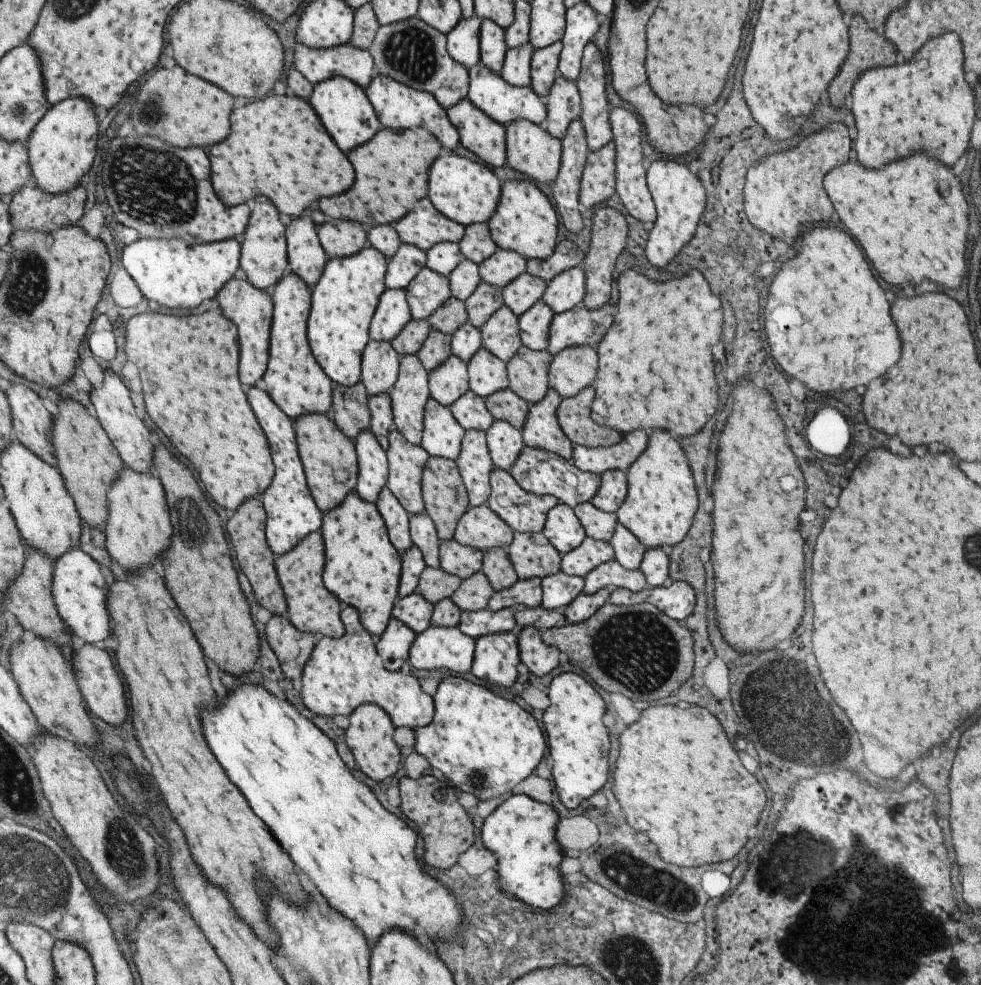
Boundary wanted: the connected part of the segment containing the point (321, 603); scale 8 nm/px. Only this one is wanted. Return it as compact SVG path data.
M320 532L310 533L286 554L276 556L275 569L287 600L286 617L300 631L320 638L340 638L345 633L340 600L323 583L325 546Z

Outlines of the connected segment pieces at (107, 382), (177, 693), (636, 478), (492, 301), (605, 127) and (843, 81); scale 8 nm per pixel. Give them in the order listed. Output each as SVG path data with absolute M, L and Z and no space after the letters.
M111 370L104 371L102 388L91 391L91 403L98 415L98 420L112 444L119 452L124 466L139 473L153 473L153 458L155 454L155 436L146 427L146 424L136 415L134 404L130 399L130 392L124 385L121 377L116 376Z
M152 568L126 574L128 578L124 582L116 582L115 578L108 610L116 624L114 634L120 644L116 648L116 660L128 684L136 738L152 764L152 776L172 818L186 836L192 860L210 884L226 890L240 920L270 944L270 948L276 948L276 930L268 924L264 902L256 892L258 874L270 880L286 902L304 904L308 894L300 886L288 854L276 844L264 822L252 812L242 792L230 782L204 742L200 710L216 702L216 692L210 686L206 662L192 628L164 588L164 580Z
M654 430L643 452L626 471L629 480L627 498L615 512L624 525L646 549L669 549L689 533L698 510L698 485L692 478L686 454L680 444L664 430Z
M480 281L476 290L465 300L468 321L481 329L492 314L504 304L503 289Z
M594 41L588 42L584 47L581 58L581 71L576 80L581 98L581 123L585 128L587 145L590 151L601 149L613 140L612 127L609 121L610 102L606 94L606 77L608 72L604 70L604 60L598 45Z
M854 14L849 26L849 53L844 61L844 66L840 70L840 74L836 76L836 80L830 84L830 100L832 100L832 106L835 109L847 106L850 99L850 90L856 79L864 73L866 70L870 70L872 66L876 68L880 66L892 66L894 64L894 56L898 53L895 46L888 40L886 40L882 31L872 30L867 24L864 18L859 14Z

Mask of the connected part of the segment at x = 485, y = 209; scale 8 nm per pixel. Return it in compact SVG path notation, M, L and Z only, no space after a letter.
M444 151L444 156L436 158L430 168L428 186L430 188L427 197L432 201L436 210L467 227L472 223L490 220L498 206L503 183L488 165L453 154L451 151Z

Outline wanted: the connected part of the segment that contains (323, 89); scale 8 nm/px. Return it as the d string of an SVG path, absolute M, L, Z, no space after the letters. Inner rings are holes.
M336 76L316 83L313 85L313 91L308 102L312 104L312 108L322 120L326 130L330 132L330 136L334 138L334 142L338 144L338 148L344 152L367 143L382 128L365 90L349 78Z

